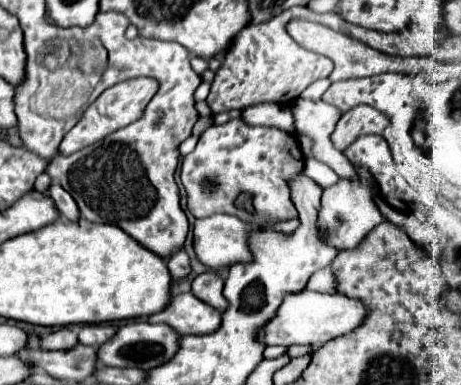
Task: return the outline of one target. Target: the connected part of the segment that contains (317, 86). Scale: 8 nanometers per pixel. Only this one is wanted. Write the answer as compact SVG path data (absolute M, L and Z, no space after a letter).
M328 78L316 80L312 86L308 86L308 88L302 92L302 98L308 98L308 100L320 100L322 94L328 90L328 86L330 86L330 80L328 80Z

